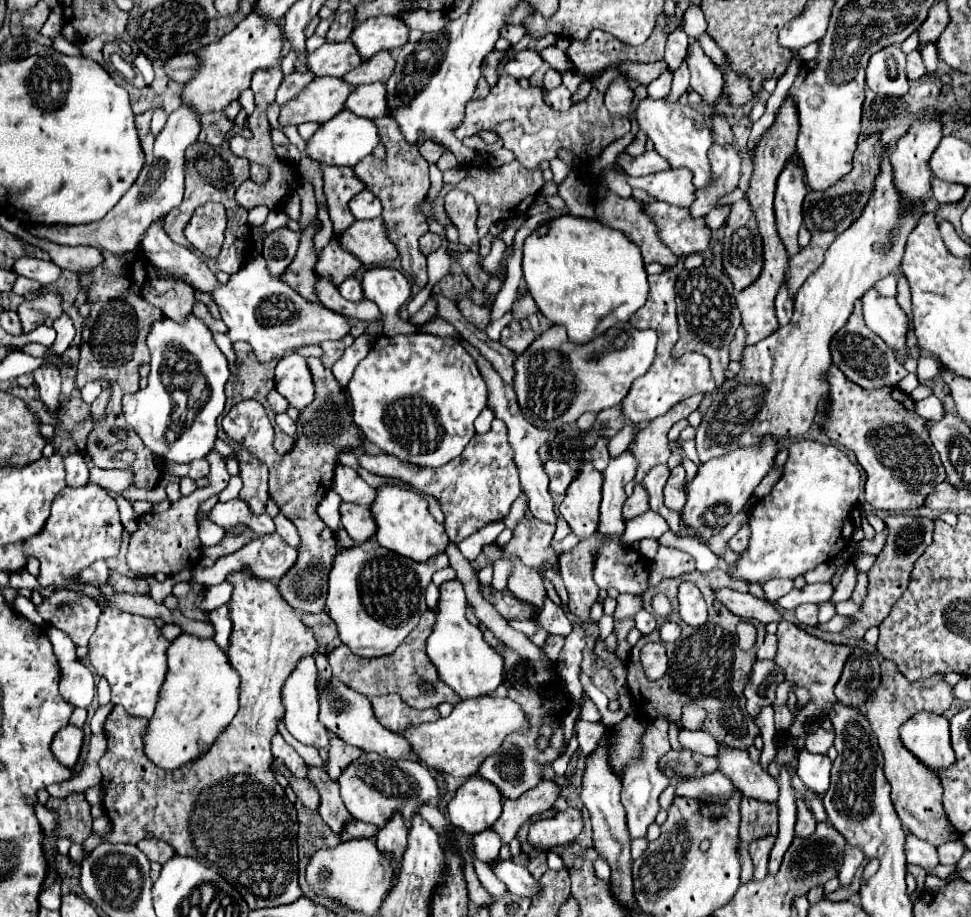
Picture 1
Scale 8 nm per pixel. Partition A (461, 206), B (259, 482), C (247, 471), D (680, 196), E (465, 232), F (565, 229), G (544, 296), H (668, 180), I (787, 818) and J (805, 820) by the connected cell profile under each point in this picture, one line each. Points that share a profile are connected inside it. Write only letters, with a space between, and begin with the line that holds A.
A E
B C
D H
F G
I
J

